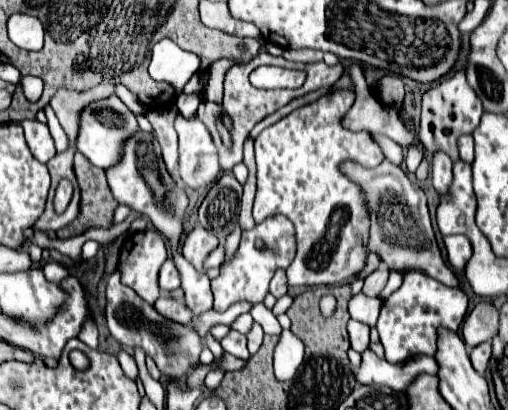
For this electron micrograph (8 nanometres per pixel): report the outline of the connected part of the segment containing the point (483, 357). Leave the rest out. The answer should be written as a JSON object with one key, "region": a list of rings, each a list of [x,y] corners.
{"region":[[[488,341],[476,345],[474,349],[470,349],[470,361],[472,361],[472,367],[474,367],[480,375],[484,375],[484,373],[488,371],[490,357],[492,357],[492,345],[490,345]]]}

